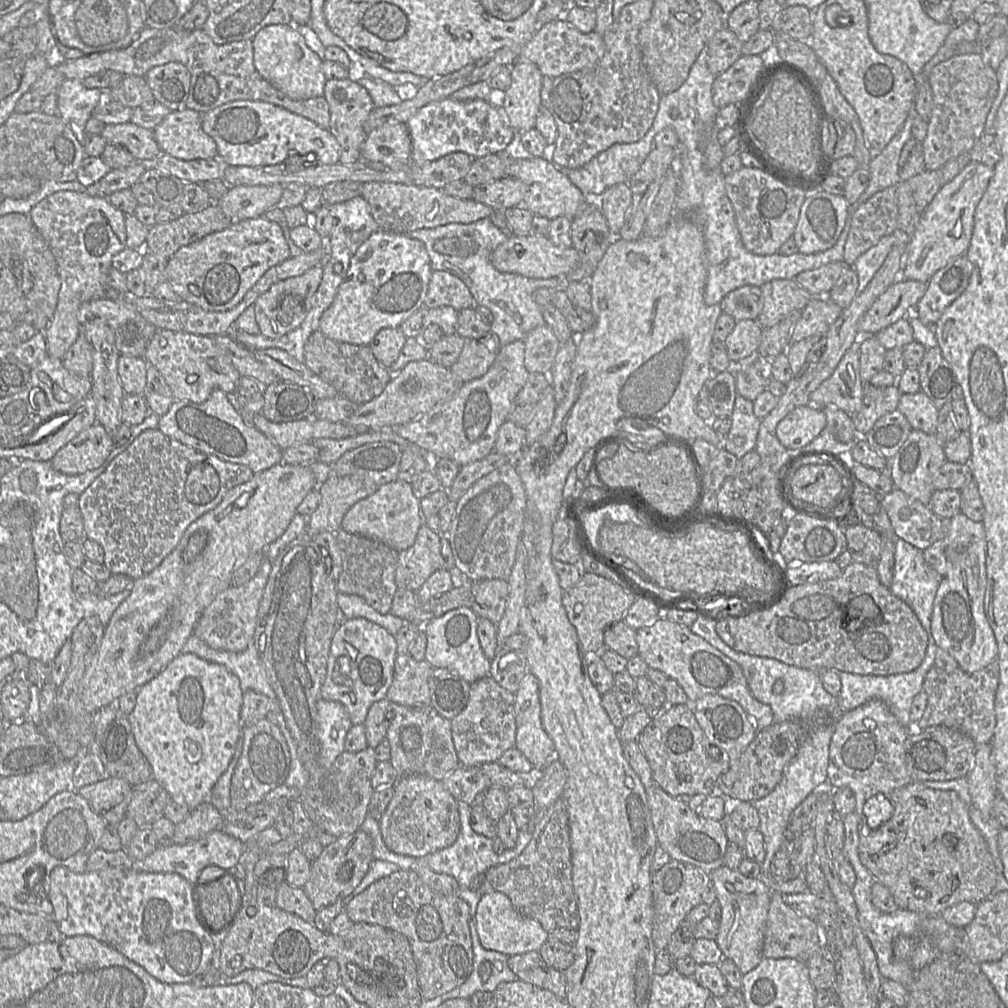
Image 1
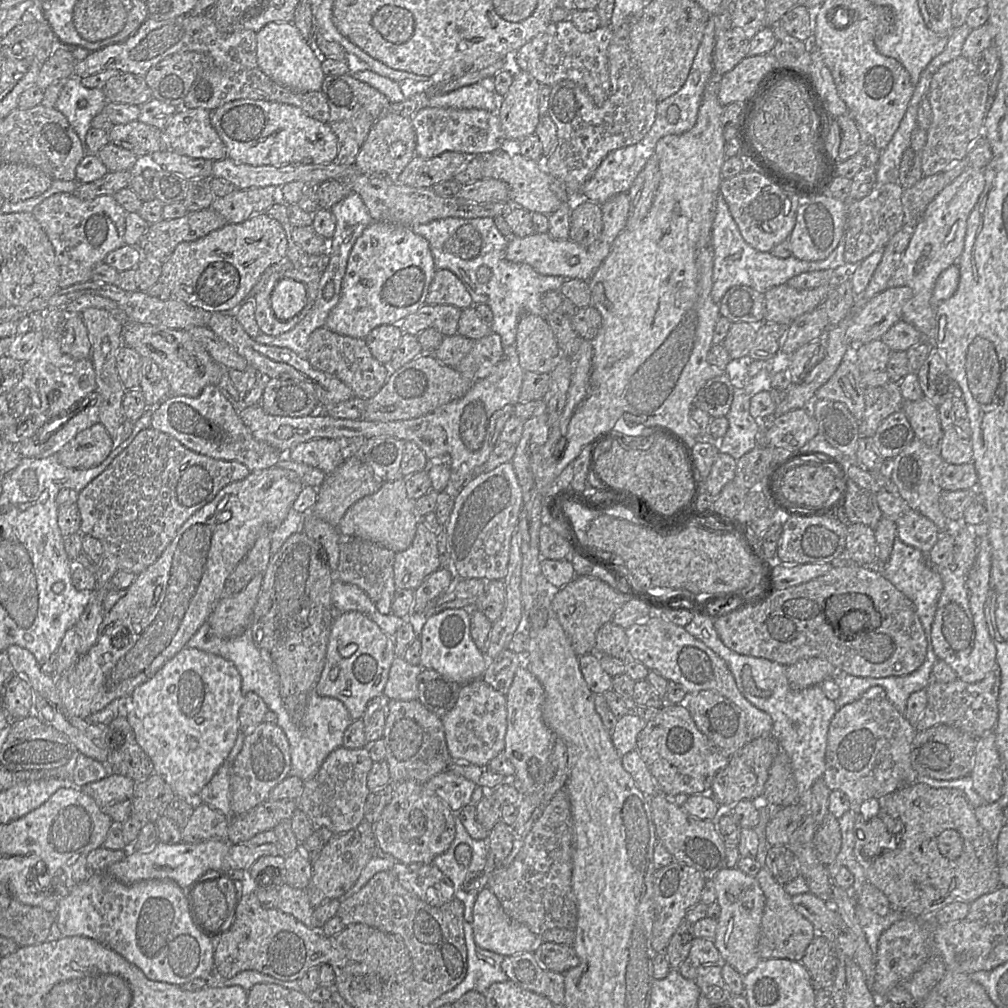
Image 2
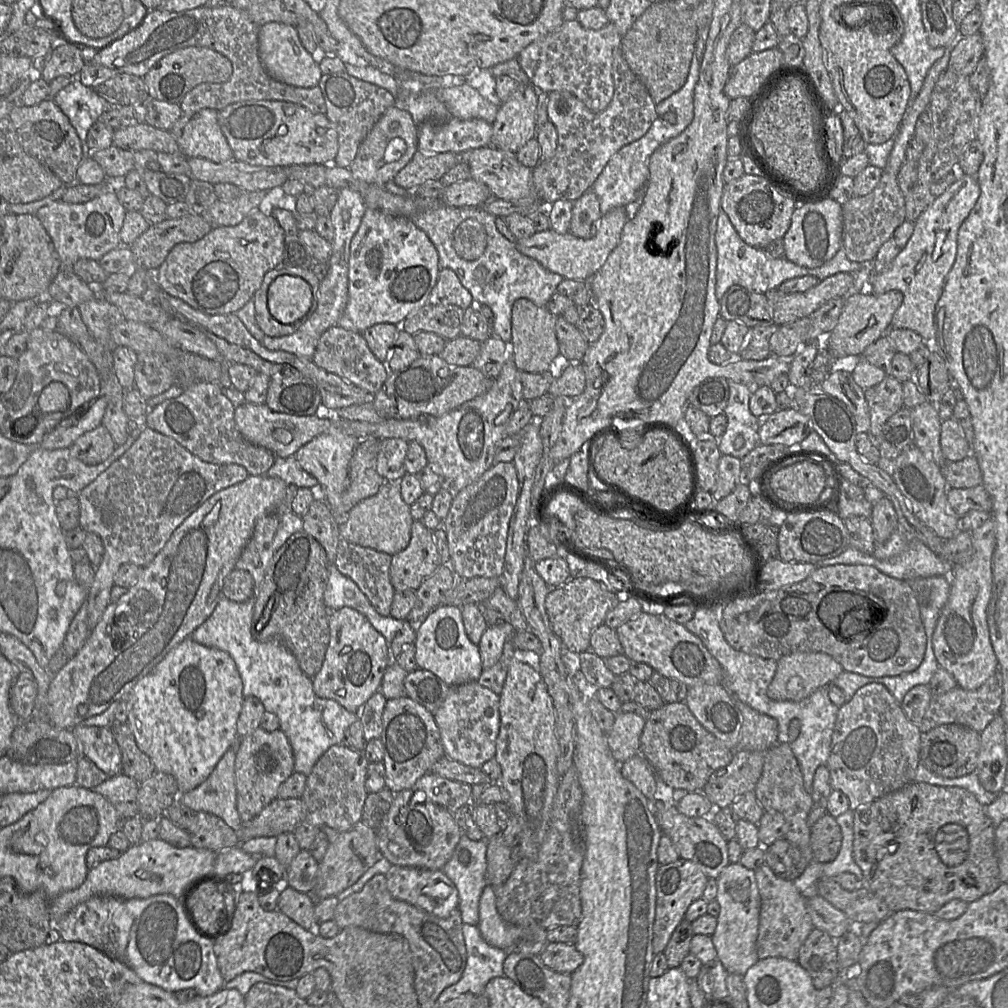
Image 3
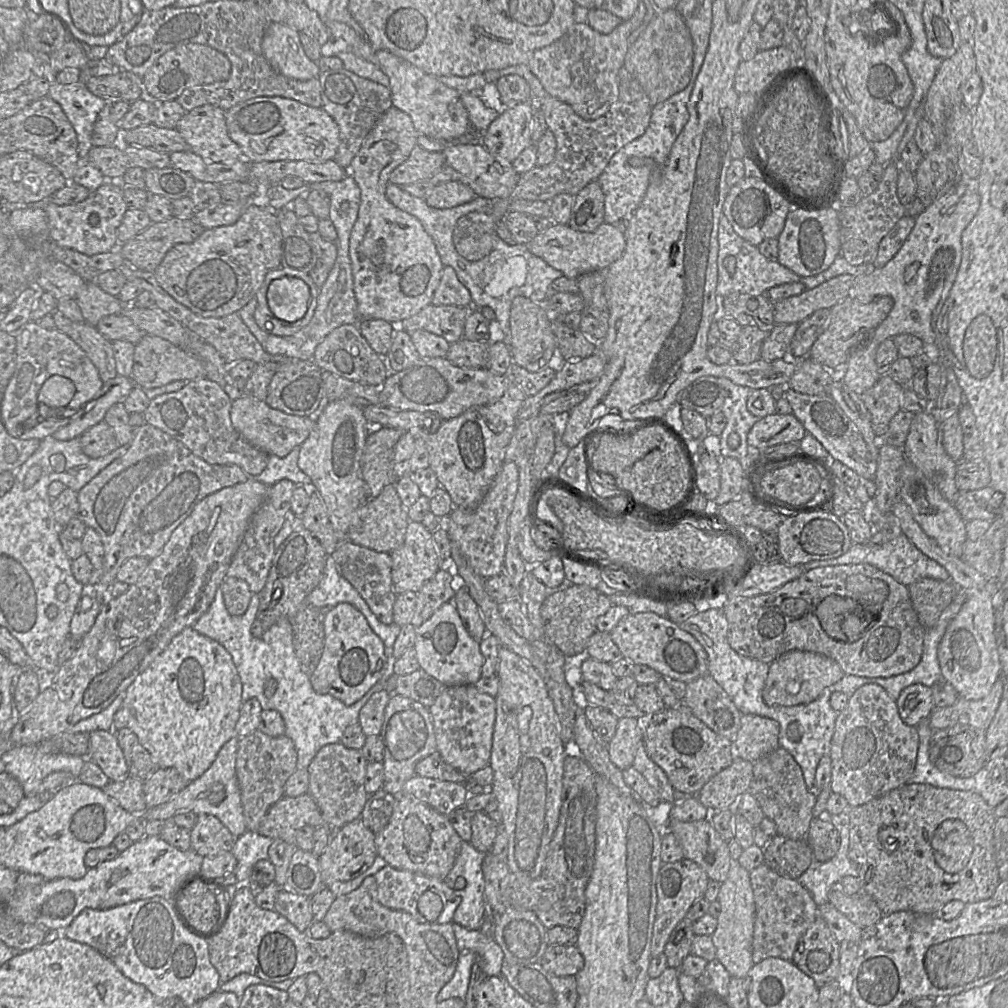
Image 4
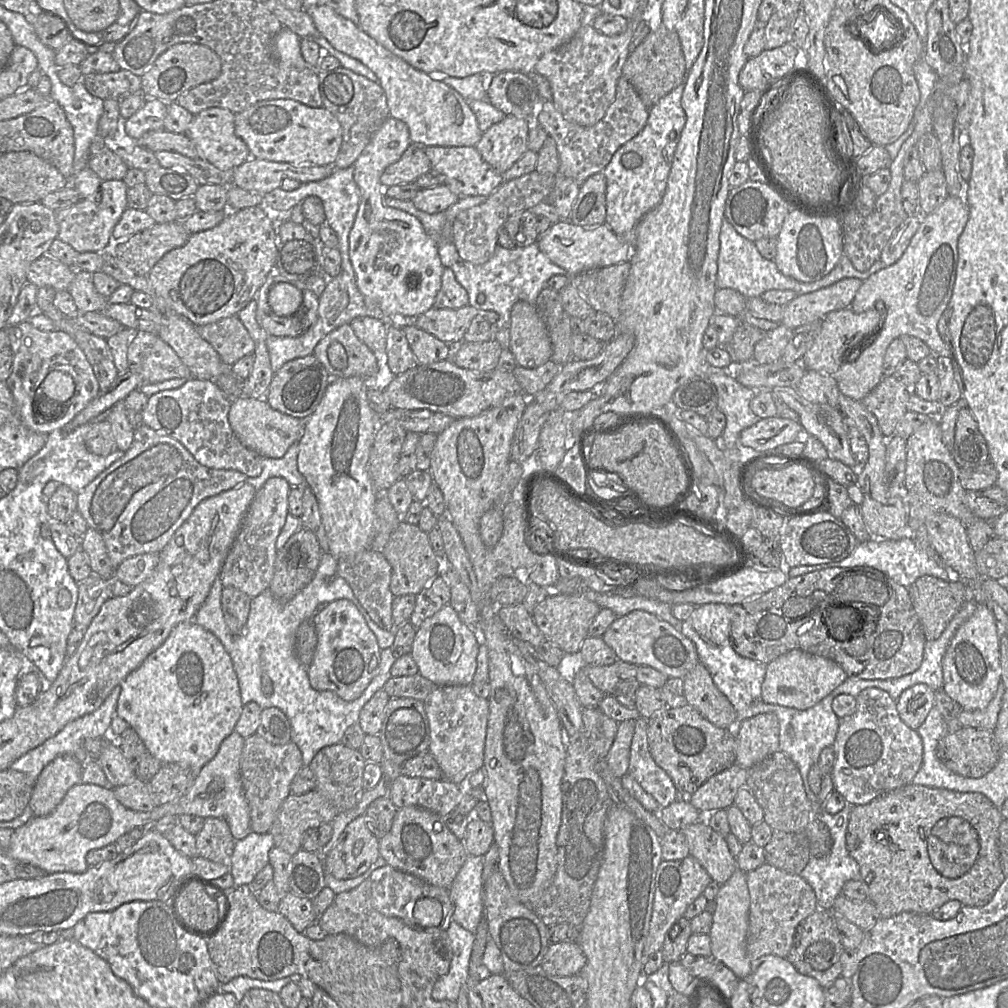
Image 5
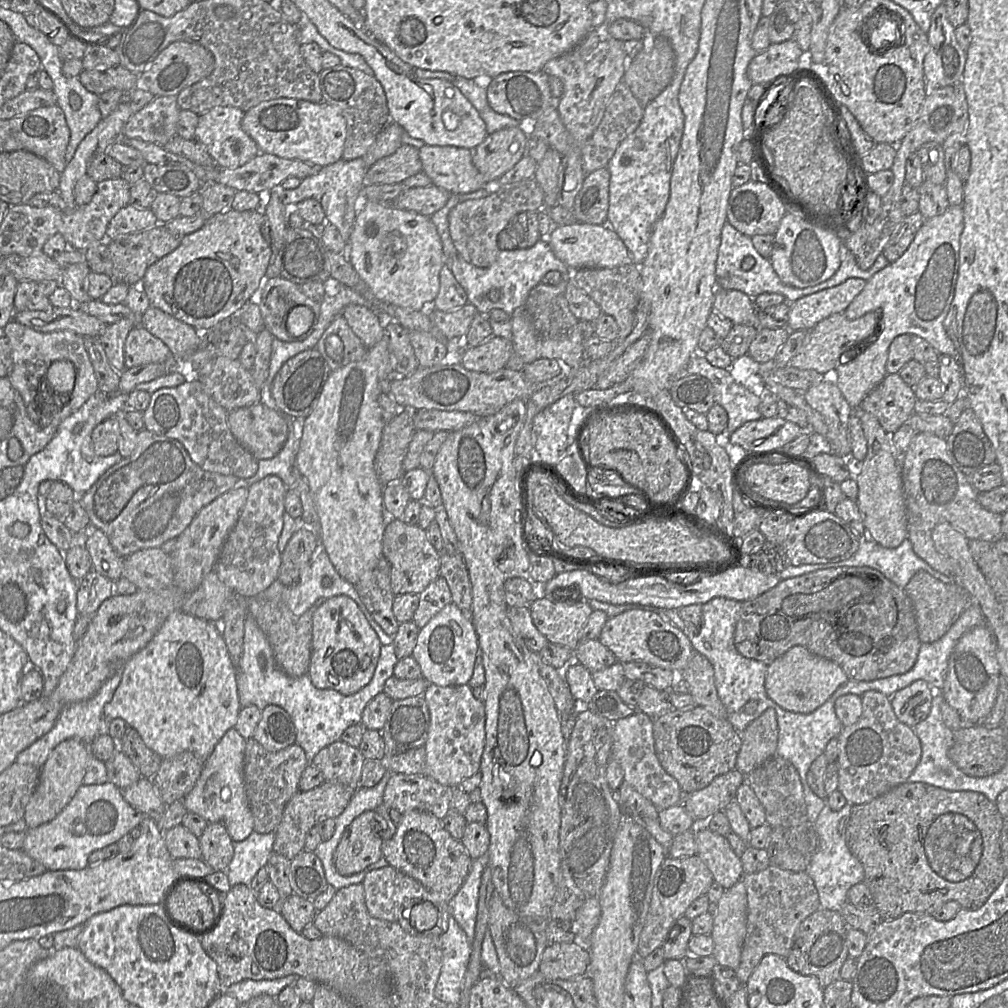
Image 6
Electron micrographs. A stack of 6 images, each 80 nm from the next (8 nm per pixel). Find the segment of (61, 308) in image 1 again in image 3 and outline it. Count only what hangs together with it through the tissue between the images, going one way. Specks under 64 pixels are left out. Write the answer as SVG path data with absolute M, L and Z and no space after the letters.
M108 190L85 203L54 201L40 208L36 217L51 238L62 268L72 271L72 266L77 260L84 258L98 261L107 252L121 245L119 232L125 213L116 190Z

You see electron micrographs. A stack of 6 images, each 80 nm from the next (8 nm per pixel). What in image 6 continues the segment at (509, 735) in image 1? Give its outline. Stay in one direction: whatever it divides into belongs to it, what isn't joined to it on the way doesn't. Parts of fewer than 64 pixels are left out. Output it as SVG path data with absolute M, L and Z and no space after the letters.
M428 684L424 698L429 710L428 737L425 750L424 775L452 788L480 772L485 747L485 705L478 701L468 684L439 686Z

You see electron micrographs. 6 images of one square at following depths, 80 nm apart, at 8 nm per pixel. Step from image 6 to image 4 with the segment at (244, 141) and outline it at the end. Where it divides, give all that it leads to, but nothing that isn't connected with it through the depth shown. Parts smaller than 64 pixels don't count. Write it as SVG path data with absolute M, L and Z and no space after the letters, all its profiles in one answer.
M203 105L186 114L175 129L190 147L190 151L207 161L234 162L242 158L239 146L230 138L223 109Z

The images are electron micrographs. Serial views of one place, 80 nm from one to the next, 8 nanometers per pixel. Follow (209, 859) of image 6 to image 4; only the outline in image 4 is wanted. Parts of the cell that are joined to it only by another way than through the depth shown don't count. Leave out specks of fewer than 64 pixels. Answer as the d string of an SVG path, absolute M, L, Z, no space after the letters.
M197 815L197 823L190 831L191 849L202 857L232 853L236 837L215 816Z

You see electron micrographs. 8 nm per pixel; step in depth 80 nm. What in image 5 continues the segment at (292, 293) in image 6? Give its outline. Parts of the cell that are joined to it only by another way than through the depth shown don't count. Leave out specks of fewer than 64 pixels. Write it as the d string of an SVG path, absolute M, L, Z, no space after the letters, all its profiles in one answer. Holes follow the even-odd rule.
M275 271L267 276L255 300L257 303L256 320L269 336L296 337L305 333L317 320L319 297L306 287L304 281L287 279ZM279 282L290 282L303 293L300 309L288 317L277 316L269 306L269 292Z

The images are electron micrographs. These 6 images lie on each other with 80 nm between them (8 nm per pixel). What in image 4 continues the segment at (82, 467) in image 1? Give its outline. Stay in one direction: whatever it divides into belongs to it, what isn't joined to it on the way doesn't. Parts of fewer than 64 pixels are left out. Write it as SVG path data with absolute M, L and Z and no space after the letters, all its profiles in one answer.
M104 421L84 432L80 442L83 452L93 459L104 457L119 447L113 429Z

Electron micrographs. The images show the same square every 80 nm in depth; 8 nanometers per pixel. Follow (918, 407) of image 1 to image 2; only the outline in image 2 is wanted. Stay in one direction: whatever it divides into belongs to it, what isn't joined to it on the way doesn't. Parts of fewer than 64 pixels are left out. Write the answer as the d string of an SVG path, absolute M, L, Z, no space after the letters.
M924 397L918 401L904 400L902 411L910 422L915 438L933 450L940 450L944 431L939 419L938 407Z

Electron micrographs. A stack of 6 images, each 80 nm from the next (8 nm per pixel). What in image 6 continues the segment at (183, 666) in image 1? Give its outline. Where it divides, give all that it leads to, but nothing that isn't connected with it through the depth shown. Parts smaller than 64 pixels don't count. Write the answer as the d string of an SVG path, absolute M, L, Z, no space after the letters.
M176 610L166 618L149 643L124 663L121 670L119 686L112 700L103 708L101 734L108 733L111 720L121 718L129 727L136 729L145 745L161 758L189 751L205 762L223 735L238 720L242 707L238 697L237 672L222 635L221 623Z

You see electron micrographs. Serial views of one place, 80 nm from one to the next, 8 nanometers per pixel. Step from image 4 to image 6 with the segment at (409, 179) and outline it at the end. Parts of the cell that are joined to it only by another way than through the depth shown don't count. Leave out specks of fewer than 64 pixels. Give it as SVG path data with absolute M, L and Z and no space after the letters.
M402 144L396 152L376 161L365 173L365 184L395 184L422 172L419 149Z

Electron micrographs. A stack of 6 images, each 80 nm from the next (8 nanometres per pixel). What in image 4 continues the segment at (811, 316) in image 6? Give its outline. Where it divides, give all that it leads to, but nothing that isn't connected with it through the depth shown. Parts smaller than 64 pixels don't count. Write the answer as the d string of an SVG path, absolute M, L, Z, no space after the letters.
M849 274L839 275L797 296L773 303L775 324L799 324L817 310L832 308L848 297L855 279Z

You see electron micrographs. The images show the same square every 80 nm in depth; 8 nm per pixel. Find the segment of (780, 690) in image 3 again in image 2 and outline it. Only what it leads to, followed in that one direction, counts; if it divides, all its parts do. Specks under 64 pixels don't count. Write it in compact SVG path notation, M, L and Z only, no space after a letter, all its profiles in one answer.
M817 657L804 658L786 667L786 676L792 689L803 690L820 684L837 672L827 660Z

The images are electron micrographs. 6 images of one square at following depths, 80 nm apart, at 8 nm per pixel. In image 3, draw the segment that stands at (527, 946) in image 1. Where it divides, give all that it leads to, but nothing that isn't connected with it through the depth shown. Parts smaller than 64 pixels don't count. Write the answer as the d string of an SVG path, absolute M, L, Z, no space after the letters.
M487 885L482 892L477 927L488 944L505 951L513 951L516 948L516 936L520 936L522 930L519 926L508 924L500 916L491 885Z

